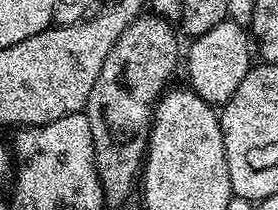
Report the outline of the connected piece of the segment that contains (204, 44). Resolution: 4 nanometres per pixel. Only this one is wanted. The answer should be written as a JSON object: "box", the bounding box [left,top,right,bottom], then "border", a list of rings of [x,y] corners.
{"box":[188,19,251,106],"border":[[[230,19],[219,22],[219,26],[211,26],[207,34],[196,37],[189,48],[189,81],[188,87],[203,98],[208,104],[224,106],[239,90],[239,82],[248,74],[251,61],[251,36],[244,27]]]}

